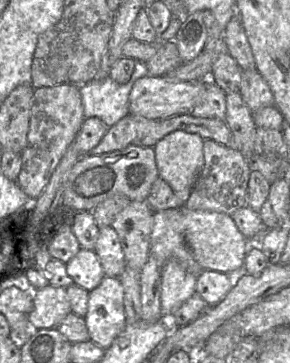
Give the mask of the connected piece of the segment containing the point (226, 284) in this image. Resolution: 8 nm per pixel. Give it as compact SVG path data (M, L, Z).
M202 270L197 277L196 294L208 306L219 304L234 286L235 276L213 270Z

